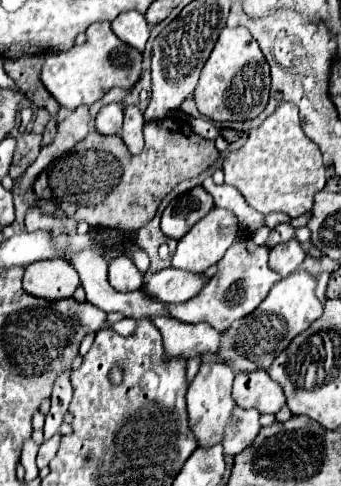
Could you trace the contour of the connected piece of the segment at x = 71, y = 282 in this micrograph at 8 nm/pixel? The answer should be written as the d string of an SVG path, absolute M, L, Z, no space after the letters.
M42 260L26 266L24 290L30 296L56 302L62 298L72 298L78 286L78 272L66 260Z

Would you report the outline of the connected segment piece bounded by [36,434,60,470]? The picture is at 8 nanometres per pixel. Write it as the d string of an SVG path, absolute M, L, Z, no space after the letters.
M56 434L54 438L50 438L48 442L44 442L44 444L40 446L38 460L36 460L36 464L38 464L40 470L42 470L44 466L48 466L48 462L54 458L54 452L58 450L58 446L60 446L60 434Z

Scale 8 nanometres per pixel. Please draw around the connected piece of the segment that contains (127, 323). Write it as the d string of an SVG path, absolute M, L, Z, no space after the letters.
M124 318L116 324L112 324L112 330L120 336L130 336L134 332L134 328L136 328L136 320L132 320L132 318Z

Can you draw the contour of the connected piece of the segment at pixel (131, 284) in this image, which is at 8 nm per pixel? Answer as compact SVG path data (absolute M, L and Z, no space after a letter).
M120 256L118 260L110 261L108 280L120 292L134 292L134 290L140 290L142 288L144 274L138 272L138 268L132 262L132 258Z

